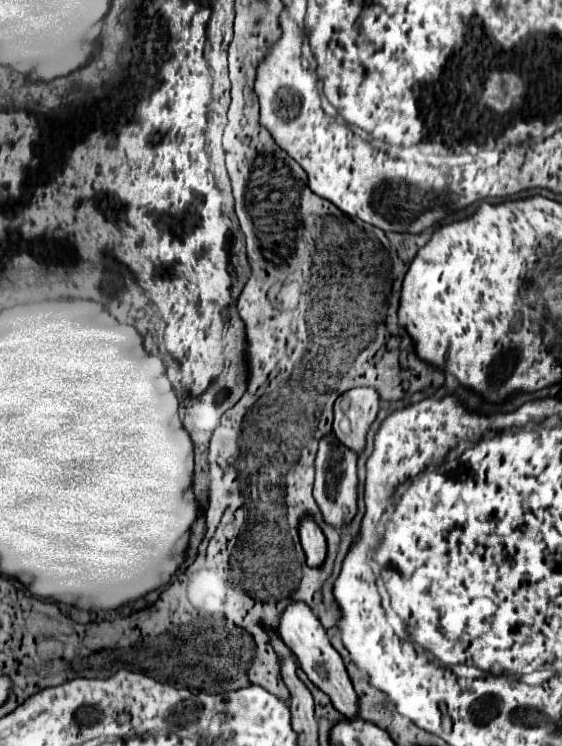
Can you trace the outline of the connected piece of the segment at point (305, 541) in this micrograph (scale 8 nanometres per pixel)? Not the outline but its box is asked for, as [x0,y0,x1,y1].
[298,515,326,567]

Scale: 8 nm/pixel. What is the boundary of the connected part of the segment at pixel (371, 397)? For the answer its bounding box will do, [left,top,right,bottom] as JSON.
[334,387,380,453]

